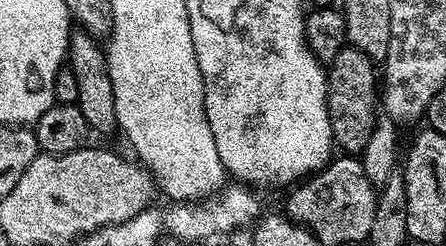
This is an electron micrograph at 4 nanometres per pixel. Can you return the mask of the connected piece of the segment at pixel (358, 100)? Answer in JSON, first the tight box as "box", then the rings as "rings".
{"box":[327,45,378,155],"rings":[[[345,45],[338,56],[327,67],[328,75],[328,115],[332,125],[332,141],[340,146],[345,155],[363,154],[366,144],[370,144],[370,132],[378,117],[378,70],[365,54],[353,46]]]}

